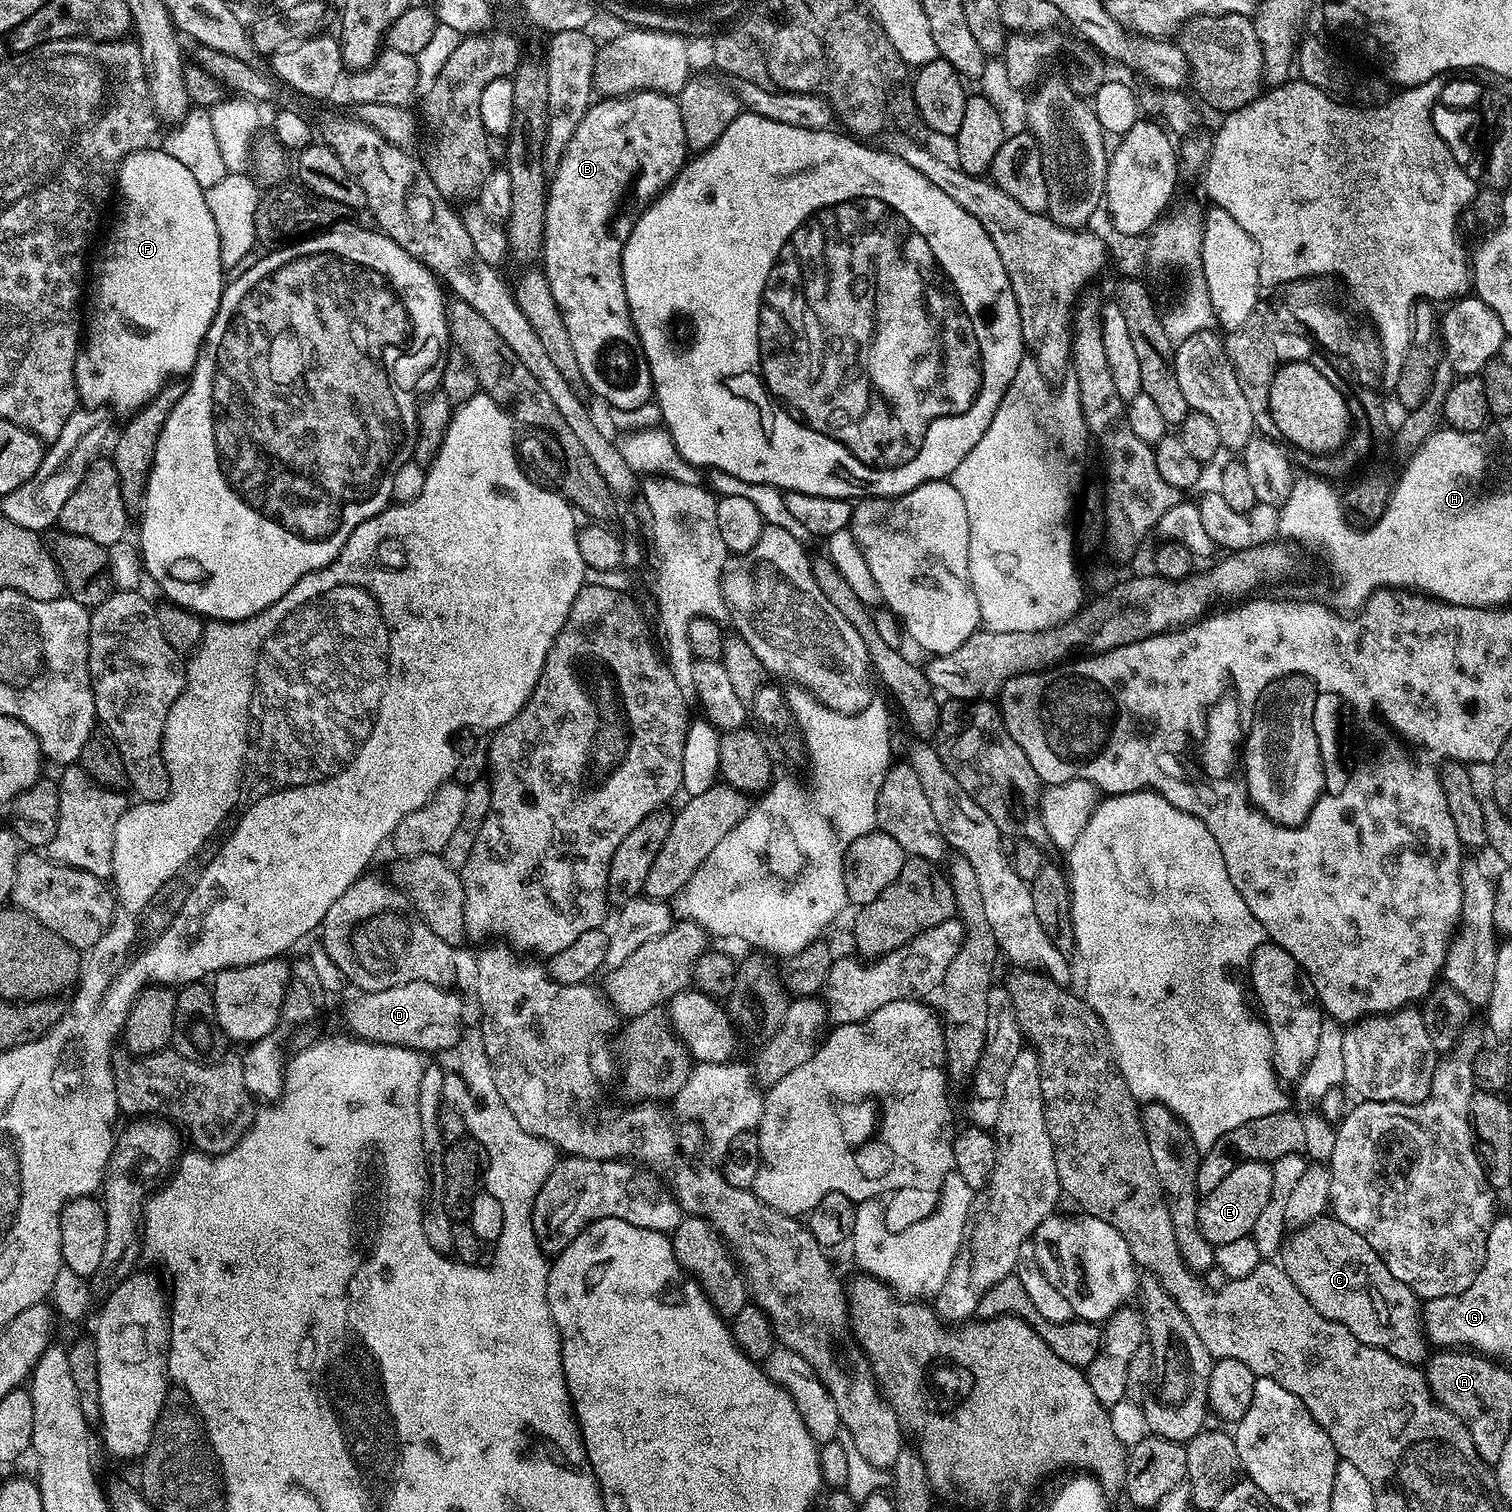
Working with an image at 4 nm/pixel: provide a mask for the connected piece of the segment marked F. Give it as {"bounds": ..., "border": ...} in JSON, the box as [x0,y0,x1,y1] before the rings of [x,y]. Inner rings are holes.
{"bounds":[76,146,226,410],"border":[[[156,146],[143,148],[141,152],[131,152],[120,163],[118,196],[124,199],[124,209],[121,210],[120,221],[117,222],[116,229],[112,232],[112,241],[104,248],[100,269],[97,270],[93,280],[91,277],[92,309],[89,312],[87,309],[86,339],[83,341],[80,351],[76,353],[76,391],[79,399],[85,405],[107,404],[113,409],[134,410],[151,400],[169,378],[178,378],[182,372],[188,374],[195,368],[196,359],[200,357],[200,346],[210,330],[212,319],[220,305],[220,296],[226,287],[226,272],[220,264],[218,230],[215,229],[214,218],[211,217],[210,210],[207,209],[204,191],[205,189],[198,186],[198,182],[194,182],[194,174],[190,174],[190,170],[186,170],[186,166],[182,166],[182,162],[178,162],[178,158],[170,158],[168,152]]]}

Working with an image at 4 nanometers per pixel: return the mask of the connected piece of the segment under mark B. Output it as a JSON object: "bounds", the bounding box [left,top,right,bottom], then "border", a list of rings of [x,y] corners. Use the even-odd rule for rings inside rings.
{"bounds":[542,90,690,410],"border":[[[641,90],[629,92],[626,96],[614,96],[611,98],[600,98],[591,105],[588,113],[582,118],[574,136],[566,146],[565,153],[562,154],[559,167],[551,175],[548,185],[548,201],[546,202],[546,226],[544,227],[544,250],[542,253],[542,269],[549,280],[550,290],[554,294],[554,302],[558,302],[558,310],[566,322],[566,330],[570,333],[570,342],[574,346],[574,355],[578,357],[578,370],[582,370],[582,378],[585,385],[593,388],[602,399],[608,404],[613,404],[613,409],[627,410],[637,408],[649,403],[653,399],[652,375],[648,369],[648,363],[644,357],[644,351],[640,348],[640,339],[636,337],[636,327],[632,325],[632,316],[628,313],[628,303],[626,302],[626,292],[624,290],[624,275],[620,266],[620,255],[624,249],[624,240],[614,237],[608,233],[608,223],[612,220],[612,215],[620,208],[620,199],[627,194],[628,188],[632,191],[632,196],[636,200],[651,202],[672,183],[673,178],[680,172],[686,163],[686,157],[690,149],[686,142],[686,134],[682,130],[682,114],[680,105],[673,97],[665,92],[650,92]]]}

